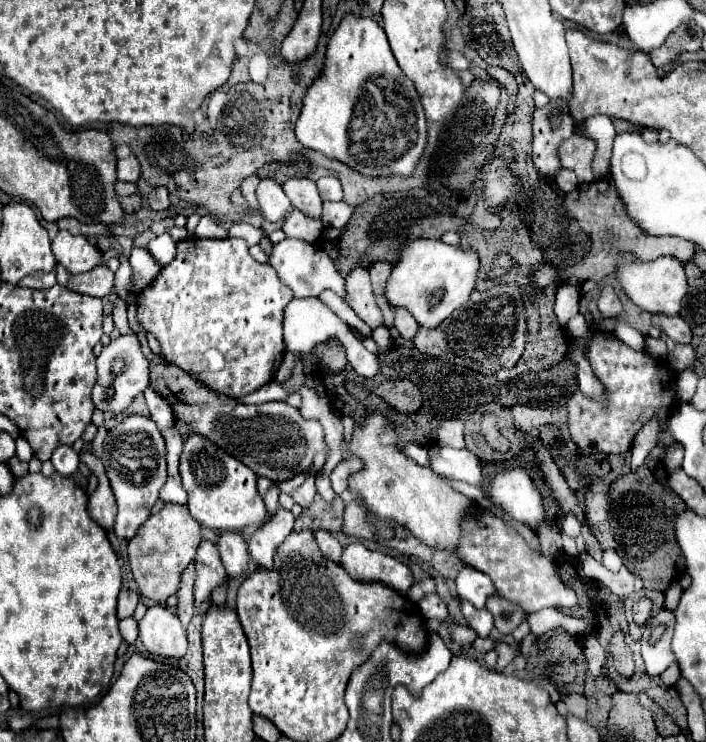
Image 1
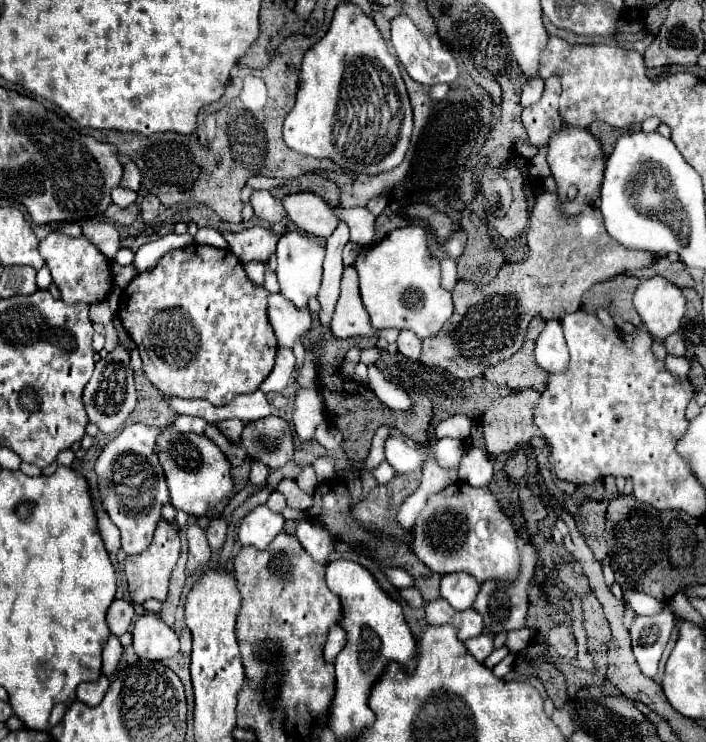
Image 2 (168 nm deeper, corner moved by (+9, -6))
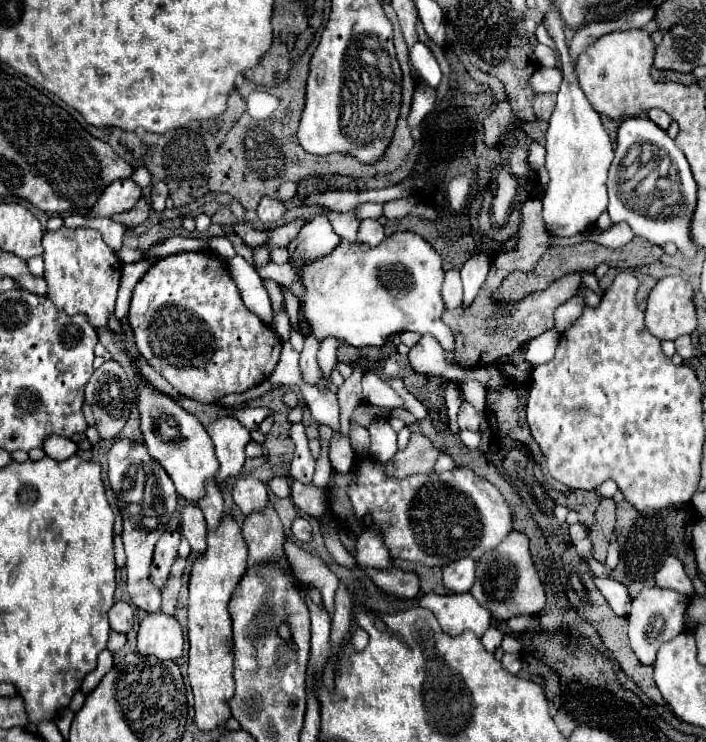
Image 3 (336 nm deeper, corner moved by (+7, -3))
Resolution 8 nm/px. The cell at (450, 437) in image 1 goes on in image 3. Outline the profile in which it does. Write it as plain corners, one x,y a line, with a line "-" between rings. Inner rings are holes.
464,402
458,410
458,426
460,430
478,430
482,424
482,414
474,410
470,402

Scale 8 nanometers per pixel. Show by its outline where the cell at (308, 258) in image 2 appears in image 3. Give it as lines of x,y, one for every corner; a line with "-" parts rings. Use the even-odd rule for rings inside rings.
318,214
300,230
298,238
290,242
288,246
290,264
300,266
310,260
322,258
330,254
338,246
338,242
340,242
340,236
334,234
334,230
330,228
328,216

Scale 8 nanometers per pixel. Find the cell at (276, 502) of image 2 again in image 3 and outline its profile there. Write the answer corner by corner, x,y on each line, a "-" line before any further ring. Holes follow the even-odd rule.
280,476
280,478
272,478
268,486
270,486
270,490
272,490
278,498
286,498
286,496
290,496
290,488
288,488
288,482
286,482
284,476

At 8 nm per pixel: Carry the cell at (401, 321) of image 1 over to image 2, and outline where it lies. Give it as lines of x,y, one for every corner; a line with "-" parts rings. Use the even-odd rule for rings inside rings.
400,331
396,345
398,345
398,351
404,357
408,357
412,361
418,361
418,357
420,357
420,339
412,331

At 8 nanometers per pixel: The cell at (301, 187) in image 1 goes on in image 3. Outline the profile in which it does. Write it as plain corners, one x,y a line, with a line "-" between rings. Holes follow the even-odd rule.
354,210
350,212
326,212
332,220
332,228
340,238
346,238
350,242
356,242
356,234
358,234
358,226
360,220
356,216

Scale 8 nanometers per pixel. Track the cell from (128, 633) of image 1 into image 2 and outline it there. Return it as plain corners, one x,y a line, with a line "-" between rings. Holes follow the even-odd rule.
110,635
110,637
108,637
108,643
104,645
104,653
102,653
102,657
104,657
102,673
112,675
112,673
116,671
118,663
120,663
120,659
122,659
122,653
124,653
122,643
118,641
118,637
116,637
116,635

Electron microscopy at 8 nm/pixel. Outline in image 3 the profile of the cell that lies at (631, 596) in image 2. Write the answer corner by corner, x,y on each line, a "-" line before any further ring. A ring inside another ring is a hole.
594,576
594,584
604,594
604,598
608,600
608,604
614,612
618,612
620,616
626,616
630,612
632,598
630,598
628,588
624,584
620,584
612,578
600,578
600,576

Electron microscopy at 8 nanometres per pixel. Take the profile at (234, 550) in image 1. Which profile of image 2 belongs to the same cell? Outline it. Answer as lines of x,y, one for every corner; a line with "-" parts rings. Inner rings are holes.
212,519
210,527
206,529
206,537
208,537
212,551
218,553
226,541
226,521
224,519

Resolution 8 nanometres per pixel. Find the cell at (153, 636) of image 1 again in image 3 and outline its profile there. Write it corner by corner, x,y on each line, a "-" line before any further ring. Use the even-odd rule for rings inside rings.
164,612
148,614
138,630
138,652
144,656
156,656
160,660
178,660
184,650
184,634
182,626
174,616
166,616

